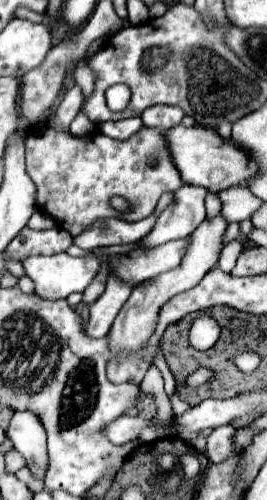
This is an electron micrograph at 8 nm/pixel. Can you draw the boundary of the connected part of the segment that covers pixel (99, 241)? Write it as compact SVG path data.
M150 214L148 218L138 222L126 222L120 218L104 218L92 224L80 236L76 236L74 244L86 252L90 252L92 248L134 244L152 230L156 218L158 218L156 214Z

